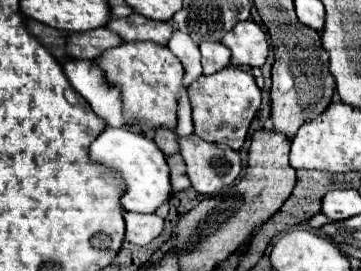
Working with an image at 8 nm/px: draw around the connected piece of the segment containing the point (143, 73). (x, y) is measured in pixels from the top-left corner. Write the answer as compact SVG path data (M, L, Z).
M152 41L120 43L118 47L106 49L92 61L92 65L104 71L108 85L120 89L124 117L130 121L130 129L136 129L142 135L150 135L158 127L176 129L178 99L184 89L184 67L168 47Z

